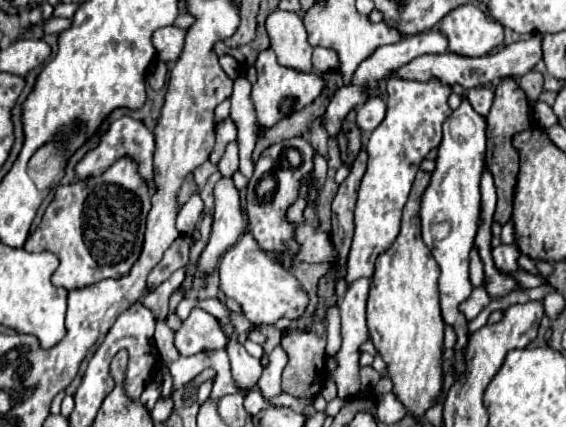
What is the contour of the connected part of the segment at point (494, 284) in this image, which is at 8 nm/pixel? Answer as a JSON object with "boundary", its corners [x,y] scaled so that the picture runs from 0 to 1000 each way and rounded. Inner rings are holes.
{"boundary":[[[848,583],[848,602],[855,611],[855,639],[859,639],[859,677],[869,696],[890,696],[898,691],[905,677],[915,672],[915,663],[901,649],[887,644],[873,616],[869,616],[869,602],[866,602],[866,588],[859,583]]]}

